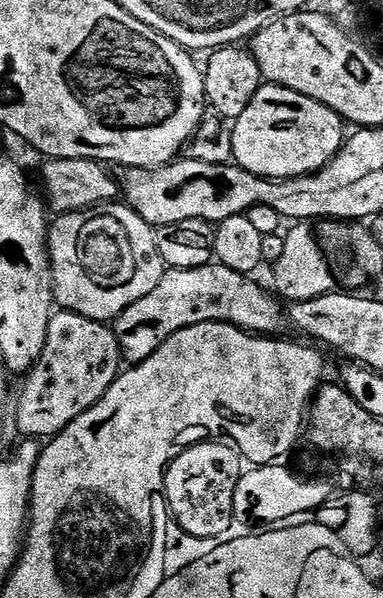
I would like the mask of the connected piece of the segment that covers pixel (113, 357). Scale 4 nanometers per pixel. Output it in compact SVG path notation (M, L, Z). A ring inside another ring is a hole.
M53 312L46 347L31 374L32 382L16 409L16 425L28 439L51 439L78 415L90 411L110 391L122 372L122 354L115 328L77 313Z

